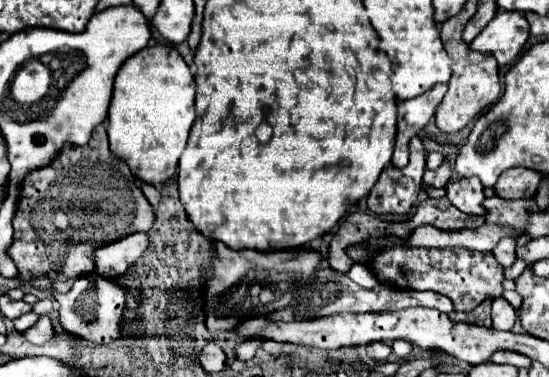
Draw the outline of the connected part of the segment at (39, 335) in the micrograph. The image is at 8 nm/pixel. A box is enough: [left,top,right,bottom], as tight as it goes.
[23,317,53,345]

